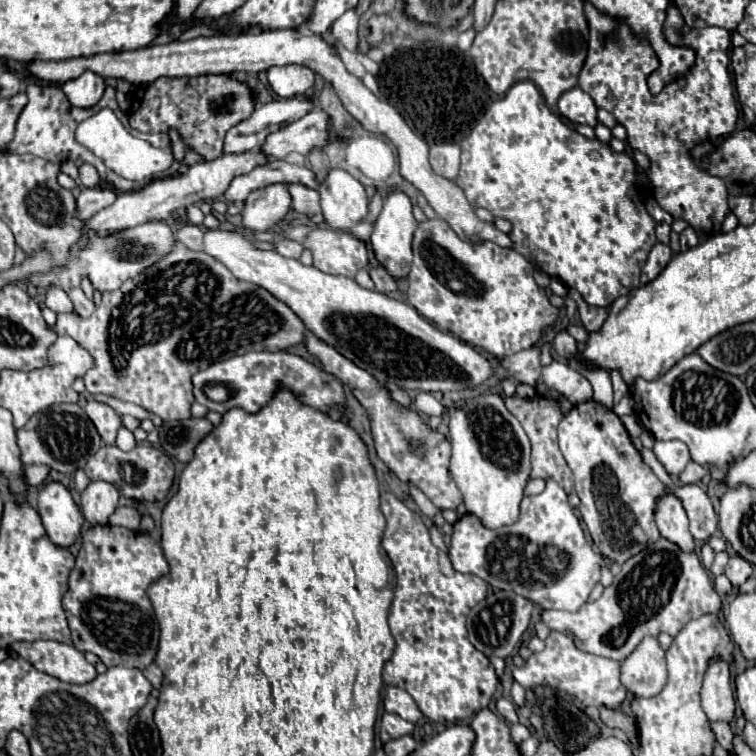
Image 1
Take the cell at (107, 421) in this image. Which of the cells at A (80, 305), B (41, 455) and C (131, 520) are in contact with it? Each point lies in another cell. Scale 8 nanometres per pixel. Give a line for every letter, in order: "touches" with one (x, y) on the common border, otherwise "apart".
A: apart
B: touches (93, 424)
C: apart

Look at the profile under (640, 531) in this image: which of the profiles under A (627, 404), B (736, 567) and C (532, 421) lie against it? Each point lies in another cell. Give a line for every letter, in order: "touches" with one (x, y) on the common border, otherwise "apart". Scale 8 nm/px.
A: touches (615, 413)
B: apart
C: touches (569, 468)

